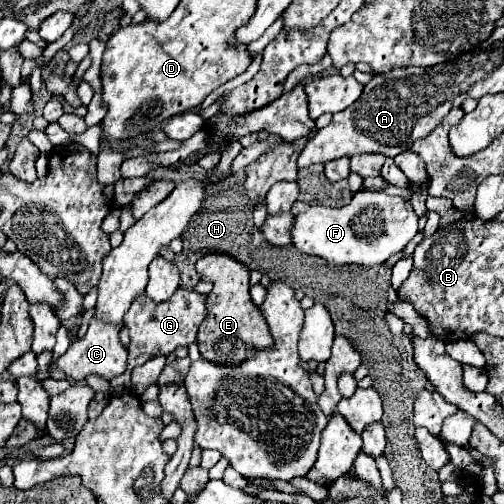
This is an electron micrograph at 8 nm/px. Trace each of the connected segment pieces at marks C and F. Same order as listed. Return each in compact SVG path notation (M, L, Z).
M90 319L90 327L88 327L86 335L82 339L74 341L62 357L58 357L52 365L48 365L48 371L60 369L74 383L84 383L88 375L100 375L102 379L112 381L114 377L122 375L128 369L128 365L126 365L126 349L122 347L122 343L118 339L120 329L122 327L110 327L110 323L98 323L96 319Z
M358 191L352 201L340 209L332 207L310 207L306 213L294 217L292 241L294 247L306 255L316 255L326 259L332 265L362 265L376 267L382 265L388 257L400 253L406 243L418 233L418 215L414 213L410 201L402 197L386 195L384 191Z

